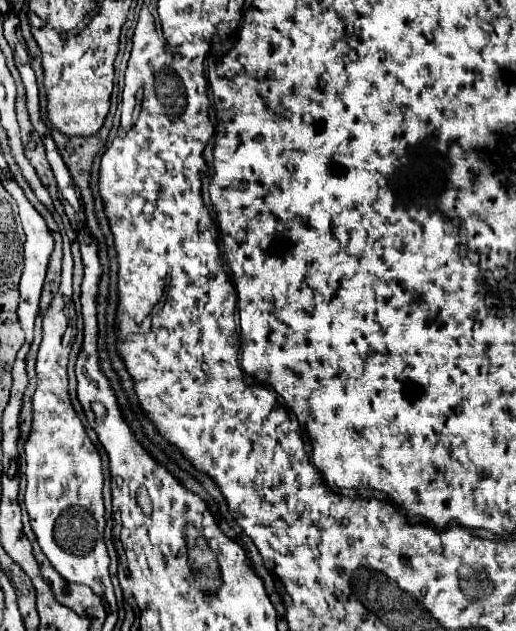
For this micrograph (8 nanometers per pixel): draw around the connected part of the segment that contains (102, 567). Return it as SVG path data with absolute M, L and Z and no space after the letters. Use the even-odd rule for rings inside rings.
M57 295L53 311L43 317L43 341L37 355L37 391L33 397L33 431L25 443L27 487L23 501L39 547L61 577L71 583L89 585L103 603L111 603L113 585L109 579L109 555L103 541L105 505L101 493L101 455L89 441L69 399L69 349L61 345L63 327L67 327L63 307L65 301Z

